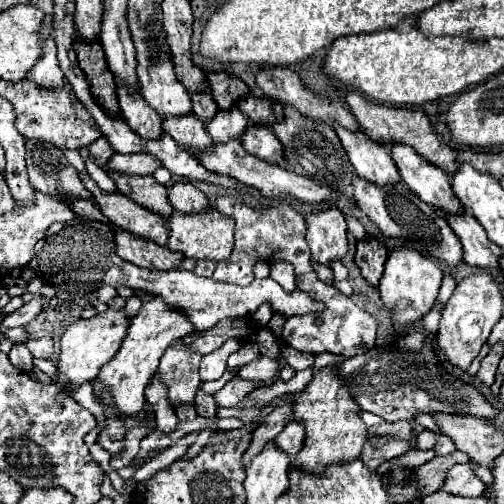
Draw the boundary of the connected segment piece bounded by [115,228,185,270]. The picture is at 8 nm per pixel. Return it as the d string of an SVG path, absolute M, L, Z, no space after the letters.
M115 228L115 242L117 242L117 254L147 270L175 270L185 258L181 252L171 252L165 246L157 246L155 242L137 238L121 228Z

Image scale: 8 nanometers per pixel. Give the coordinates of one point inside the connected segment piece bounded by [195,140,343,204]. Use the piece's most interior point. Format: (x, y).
(231, 159)

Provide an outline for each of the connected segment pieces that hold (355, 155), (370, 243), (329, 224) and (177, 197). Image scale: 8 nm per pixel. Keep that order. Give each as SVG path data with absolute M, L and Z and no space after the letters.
M333 124L343 148L347 150L349 162L353 164L359 178L373 182L379 188L395 186L401 182L399 168L391 158L391 148L375 144L365 132L349 132L339 124Z
M367 238L365 242L357 242L357 252L355 252L355 262L361 268L363 278L371 284L377 286L381 276L383 276L383 266L387 260L387 250L383 244L379 244L375 238Z
M337 208L311 214L307 220L305 240L311 248L311 260L331 266L333 260L343 260L347 246L347 224Z
M177 182L169 190L169 202L177 212L183 212L183 214L199 214L211 208L207 196L189 182Z

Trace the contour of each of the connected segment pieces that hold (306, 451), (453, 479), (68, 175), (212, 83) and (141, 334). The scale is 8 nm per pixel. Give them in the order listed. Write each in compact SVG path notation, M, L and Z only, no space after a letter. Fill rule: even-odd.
M321 368L305 392L293 402L293 420L303 424L305 442L291 462L289 470L303 470L307 474L323 474L329 466L341 462L349 464L359 458L363 442L367 438L367 426L359 420L359 406L351 398L347 386L337 378L333 368Z
M455 464L453 468L449 468L441 490L455 496L481 496L485 484L475 476L475 472L467 464Z
M27 140L27 172L31 186L55 200L71 206L73 200L93 200L93 194L83 186L79 172L67 162L63 150L49 142Z
M211 72L207 74L207 82L219 110L229 110L237 104L237 100L249 96L247 84L227 72Z
M161 298L147 300L135 318L129 322L129 332L119 348L119 352L101 368L97 374L97 380L111 392L115 400L115 408L125 416L137 416L145 406L145 386L155 376L159 358L167 350L167 346L193 332L193 324L187 320L187 316L175 308L169 308Z

